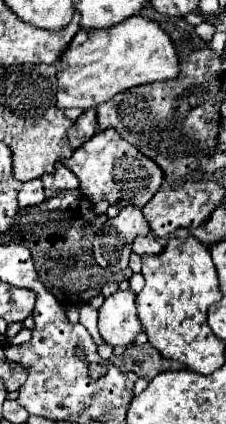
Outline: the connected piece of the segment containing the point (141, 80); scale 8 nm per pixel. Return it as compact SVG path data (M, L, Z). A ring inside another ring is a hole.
M132 16L110 30L84 32L80 30L58 62L58 102L60 110L66 108L96 108L108 102L114 94L128 88L170 80L178 76L178 54L170 36L152 20L144 16Z

